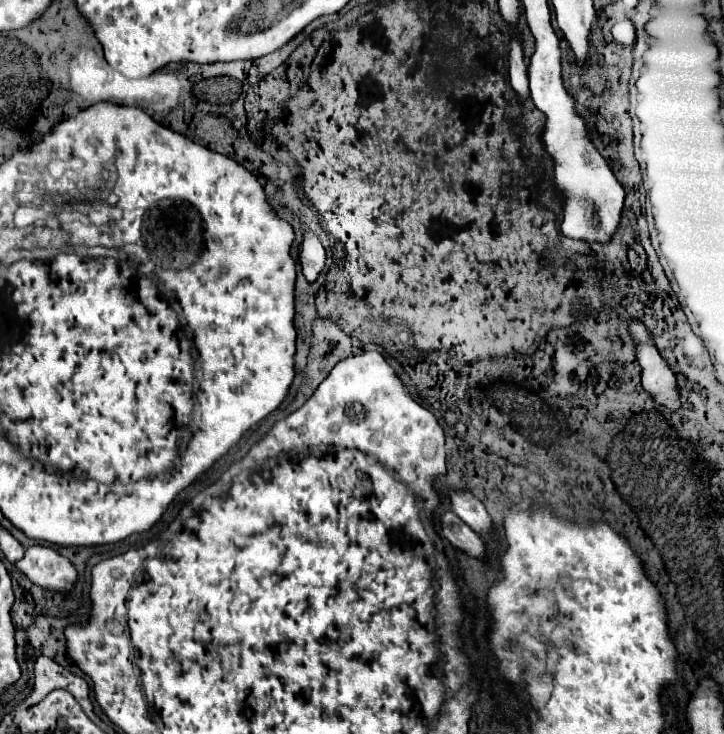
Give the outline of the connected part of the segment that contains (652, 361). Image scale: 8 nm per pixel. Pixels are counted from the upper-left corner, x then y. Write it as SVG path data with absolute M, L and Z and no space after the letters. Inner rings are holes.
M640 321L630 323L630 333L636 341L636 357L642 365L642 385L652 397L666 405L670 411L680 407L678 393L676 393L676 377L668 369L666 361L658 353L656 345L652 343L650 335L646 333L646 327Z

